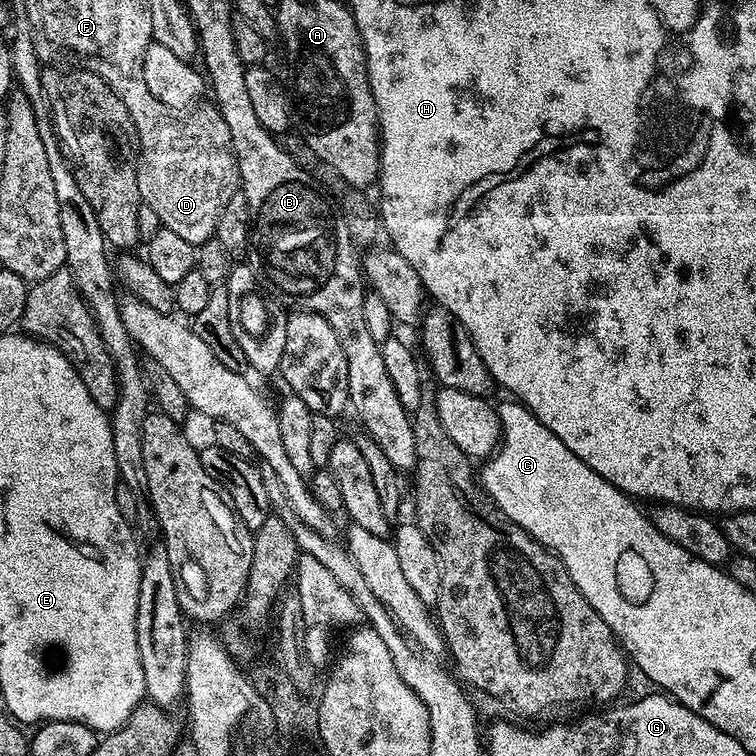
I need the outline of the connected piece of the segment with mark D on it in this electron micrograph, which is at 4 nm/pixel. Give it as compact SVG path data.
M215 103L203 104L186 111L156 104L156 156L144 156L144 168L136 168L142 203L158 214L163 227L194 246L215 237L226 202L241 191L230 130Z

